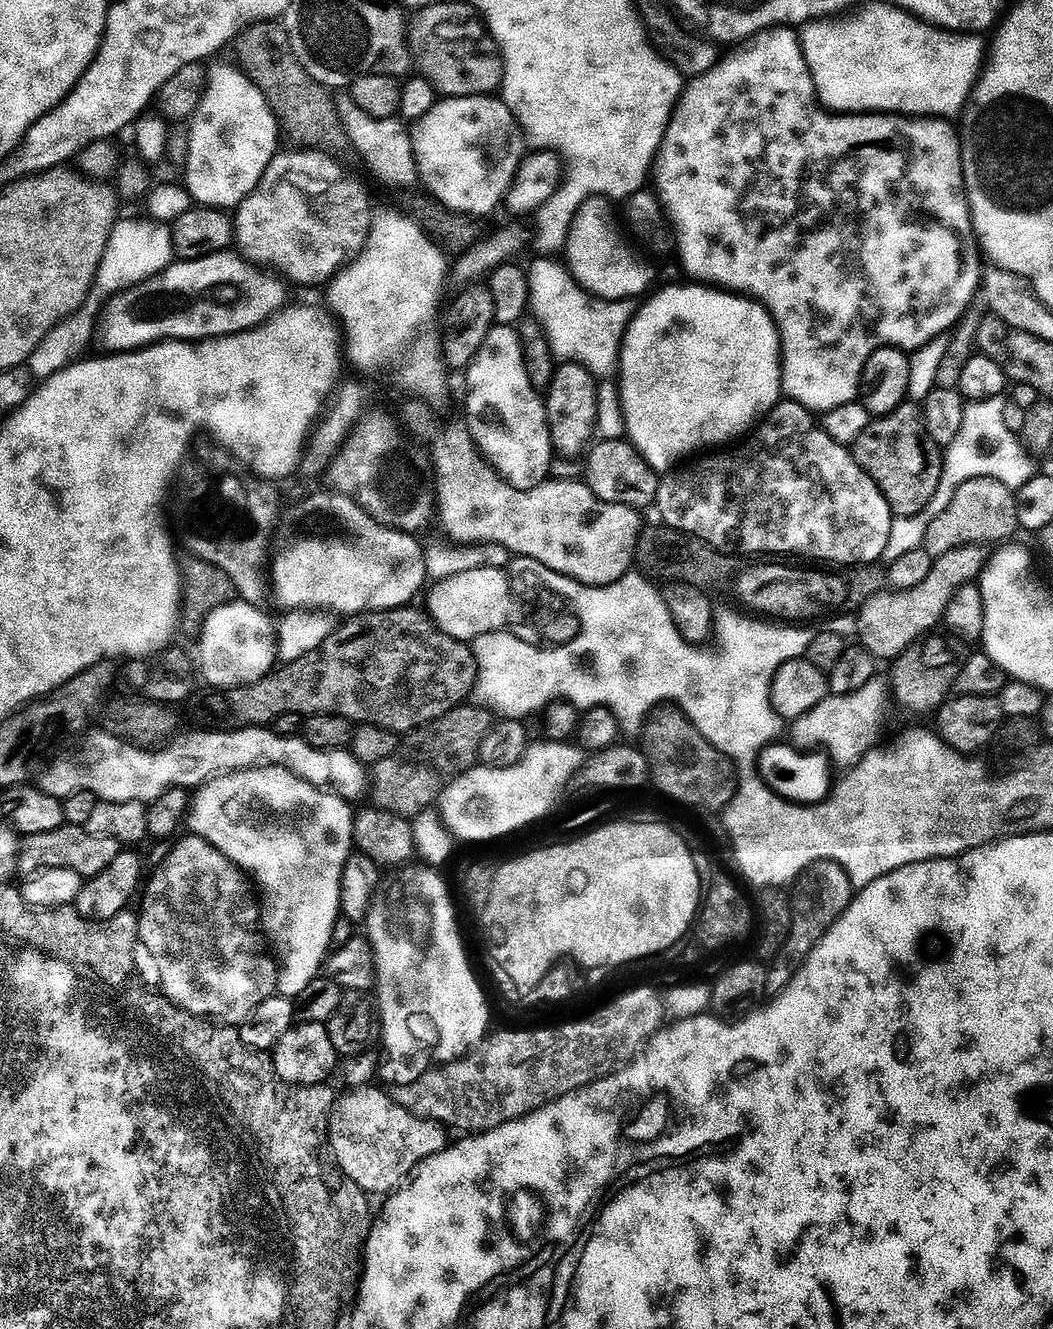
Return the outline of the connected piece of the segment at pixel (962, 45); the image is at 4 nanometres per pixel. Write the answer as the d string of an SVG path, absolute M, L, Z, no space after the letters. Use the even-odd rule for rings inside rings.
M895 3L868 4L865 8L857 10L853 16L841 15L839 18L820 18L815 22L808 22L803 25L799 33L800 48L804 52L804 62L808 66L808 73L812 76L812 84L816 87L816 94L819 103L825 109L836 114L899 114L904 118L944 118L948 111L956 104L956 99L964 92L964 80L969 86L975 85L982 72L982 65L986 60L986 48L980 45L981 37L976 34L957 34L945 32L943 28L936 28L927 24L917 16L912 16L896 7Z

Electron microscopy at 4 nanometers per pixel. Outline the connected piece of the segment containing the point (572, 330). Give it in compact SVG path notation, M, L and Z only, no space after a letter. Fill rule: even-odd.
M548 260L534 261L531 266L527 267L526 272L527 287L529 290L528 301L530 300L533 308L532 314L545 332L546 342L554 342L554 347L552 348L556 348L556 350L552 356L555 356L557 352L560 352L560 355L576 352L576 354L586 354L586 356L590 356L592 350L594 350L594 346L596 346L596 348L602 346L604 352L612 354L612 352L614 352L614 346L620 346L623 343L624 334L636 313L635 305L629 299L622 301L605 301L597 298L590 299L579 289L573 288L574 290L570 290L566 284L562 285L560 290L554 293L552 275L555 274L556 268Z

